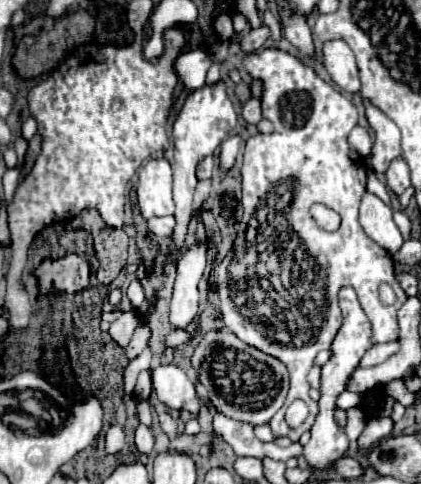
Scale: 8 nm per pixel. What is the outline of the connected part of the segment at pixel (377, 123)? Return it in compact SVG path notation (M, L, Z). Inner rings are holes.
M364 100L364 108L366 108L368 124L370 124L370 128L376 134L376 140L374 140L374 146L372 146L372 152L370 152L366 164L368 164L368 168L372 172L384 172L388 168L388 164L396 156L402 154L402 148L400 148L400 130L372 102Z

